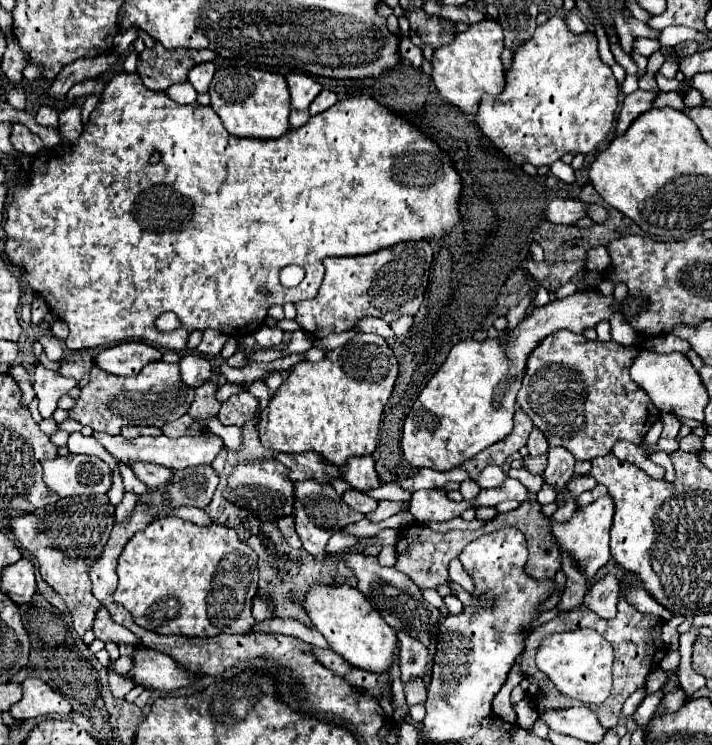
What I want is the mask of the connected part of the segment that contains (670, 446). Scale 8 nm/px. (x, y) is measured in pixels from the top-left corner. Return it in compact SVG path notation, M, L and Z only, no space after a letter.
M660 439L656 445L652 445L650 447L652 449L652 453L656 453L656 451L664 451L664 453L674 453L674 451L678 451L680 447L678 447L678 441L676 439Z

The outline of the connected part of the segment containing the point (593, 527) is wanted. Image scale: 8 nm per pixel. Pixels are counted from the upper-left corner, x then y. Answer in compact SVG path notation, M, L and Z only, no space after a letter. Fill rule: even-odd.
M604 495L596 501L592 501L586 507L578 507L572 515L572 519L568 523L556 523L550 517L550 525L552 525L552 533L558 539L558 545L572 553L572 557L576 559L580 571L586 575L586 579L594 579L596 573L600 571L600 567L604 567L610 559L610 527L612 527L612 517L614 517L614 503L610 495Z

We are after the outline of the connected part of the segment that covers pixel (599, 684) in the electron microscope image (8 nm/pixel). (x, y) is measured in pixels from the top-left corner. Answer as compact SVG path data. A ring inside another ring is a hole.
M582 628L572 632L548 635L542 639L536 653L536 667L554 683L554 687L584 705L600 705L612 689L612 647L594 629Z

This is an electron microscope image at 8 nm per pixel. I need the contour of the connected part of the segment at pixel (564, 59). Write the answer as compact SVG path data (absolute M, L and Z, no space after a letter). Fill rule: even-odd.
M554 15L544 25L538 25L534 37L514 51L512 65L504 71L504 91L500 95L484 95L480 99L476 123L512 165L552 165L566 153L590 153L608 137L618 109L618 83L612 69L598 57L598 41L594 33L586 31L582 35L574 35L566 29L564 19Z

